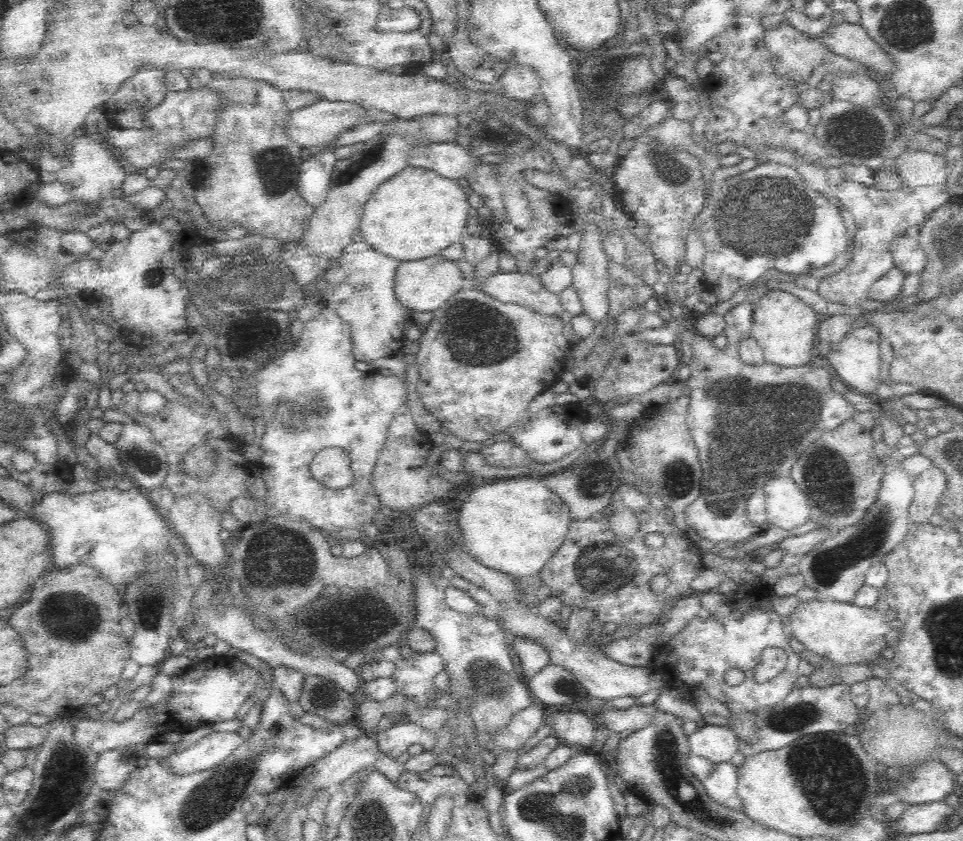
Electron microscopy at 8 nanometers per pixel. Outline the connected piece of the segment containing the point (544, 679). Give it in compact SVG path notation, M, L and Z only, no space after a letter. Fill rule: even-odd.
M552 662L526 680L526 685L528 692L538 704L548 704L548 706L568 704L568 709L576 711L583 712L582 702L589 696L572 672Z

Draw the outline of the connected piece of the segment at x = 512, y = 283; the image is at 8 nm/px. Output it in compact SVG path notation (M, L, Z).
M498 272L492 276L477 274L478 281L467 286L480 289L489 297L506 304L519 304L548 316L564 311L558 294L546 289L535 272Z

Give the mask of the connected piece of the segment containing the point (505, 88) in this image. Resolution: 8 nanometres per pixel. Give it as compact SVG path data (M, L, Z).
M504 64L498 86L504 96L517 102L532 101L540 97L540 77L527 64Z

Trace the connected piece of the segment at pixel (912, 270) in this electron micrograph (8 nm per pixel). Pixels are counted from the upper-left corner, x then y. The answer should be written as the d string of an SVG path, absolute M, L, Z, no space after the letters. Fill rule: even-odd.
M906 234L897 236L891 242L889 252L893 256L894 266L899 268L905 276L908 274L920 275L924 271L926 255L916 238Z

